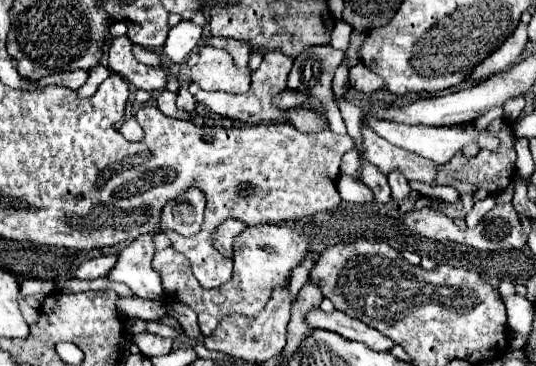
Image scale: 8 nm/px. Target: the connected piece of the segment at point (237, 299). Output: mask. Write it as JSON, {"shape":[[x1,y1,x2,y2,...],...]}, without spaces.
{"shape":[[253,226,247,228,235,240,235,256,233,256,233,278,213,290,201,288,201,284,193,278,189,260,175,252,173,248,157,250,153,254,153,268,163,278,163,290,169,298,179,300,181,304,193,308,199,316,199,328,205,336,209,336,225,316,239,314,255,318,269,302,273,290,287,286,291,272,309,256,313,254,311,242,301,232,289,226]]}

